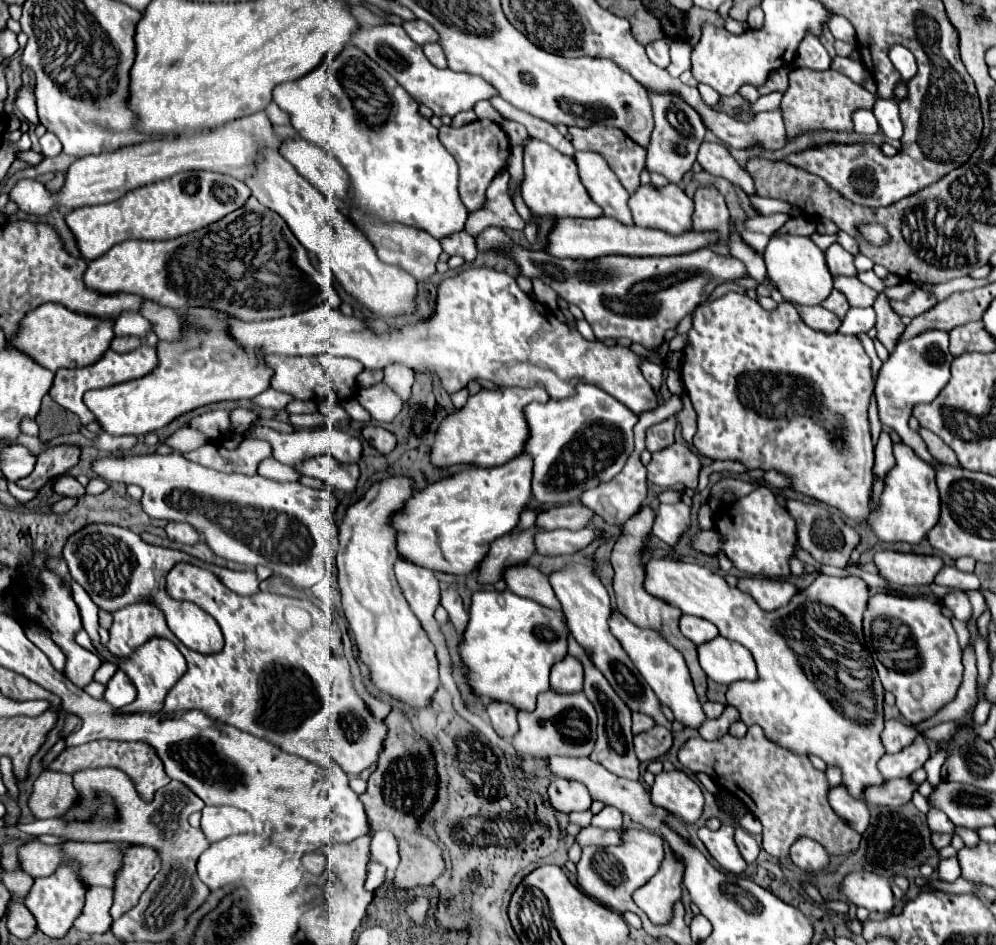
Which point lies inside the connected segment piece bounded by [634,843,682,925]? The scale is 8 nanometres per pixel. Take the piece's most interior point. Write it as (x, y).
(657, 898)

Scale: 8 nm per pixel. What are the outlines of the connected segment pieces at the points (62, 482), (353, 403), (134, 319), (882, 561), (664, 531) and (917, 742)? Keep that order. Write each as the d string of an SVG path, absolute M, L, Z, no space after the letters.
M62 475L56 479L54 491L62 497L82 497L86 493L86 489L74 477L68 477L68 475Z
M350 399L350 401L346 401L344 405L342 405L346 411L348 411L348 415L354 419L354 421L360 421L360 423L370 423L370 413L356 401L356 399Z
M124 311L112 325L114 337L138 337L138 339L146 339L148 333L152 333L152 323L142 317L140 313L132 313L132 311Z
M878 551L874 555L874 565L878 567L878 573L890 583L900 587L912 587L930 585L944 563L938 555Z
M683 502L678 505L660 505L660 509L656 511L656 521L652 529L654 535L662 539L666 545L674 547L690 528L690 511L690 507Z
M920 735L902 751L898 751L894 755L886 753L878 763L878 769L886 781L898 779L898 777L908 777L910 773L920 769L928 757L930 757L930 751L928 751L926 739Z

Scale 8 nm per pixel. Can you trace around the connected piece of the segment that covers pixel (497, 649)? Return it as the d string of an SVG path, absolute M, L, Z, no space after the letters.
M478 591L472 595L470 621L458 643L472 693L482 699L512 703L518 711L534 711L540 693L548 691L550 667L566 657L566 627L558 611L542 607L512 591Z

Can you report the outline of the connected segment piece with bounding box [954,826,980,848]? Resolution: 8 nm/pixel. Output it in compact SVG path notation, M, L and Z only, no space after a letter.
M957 826L954 834L957 834L963 840L965 846L969 848L976 846L980 840L975 831L965 827Z

